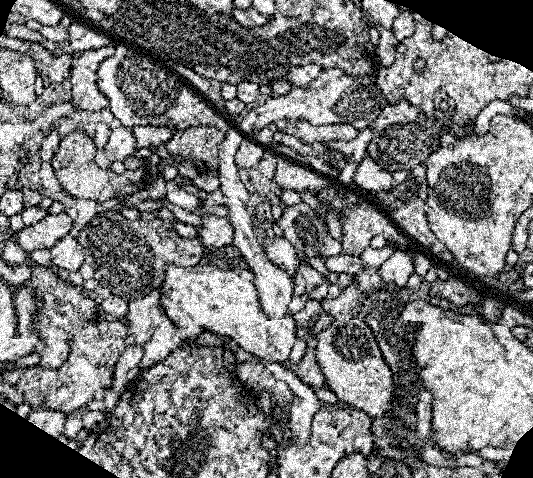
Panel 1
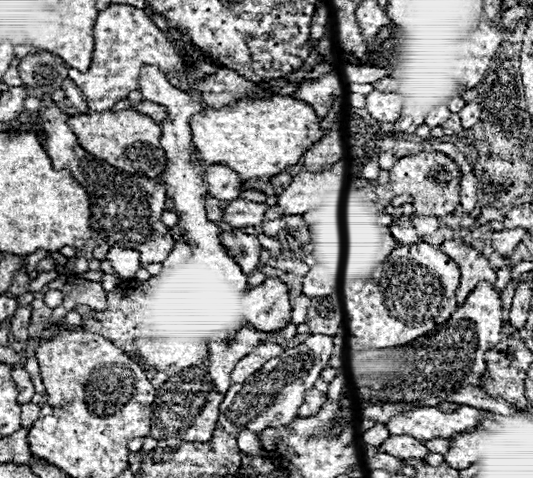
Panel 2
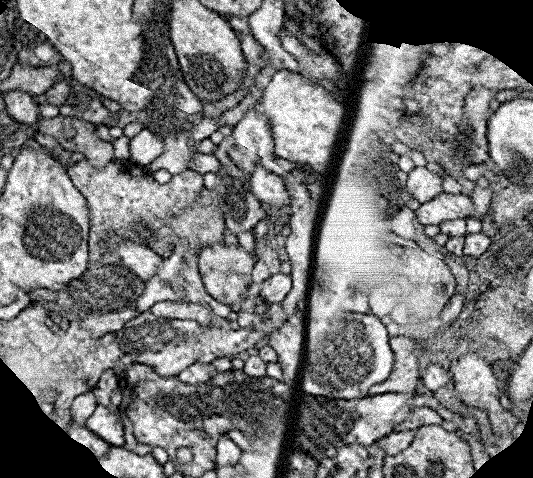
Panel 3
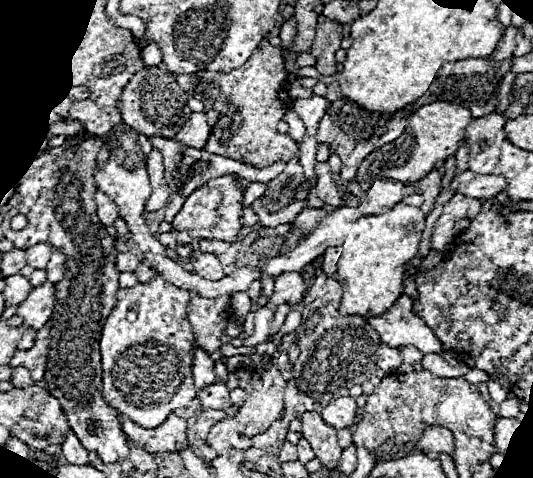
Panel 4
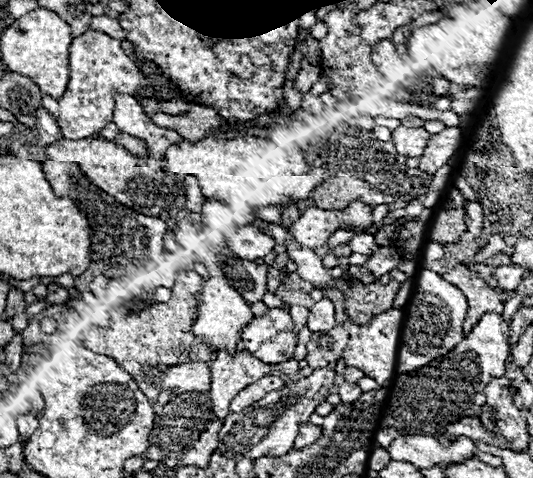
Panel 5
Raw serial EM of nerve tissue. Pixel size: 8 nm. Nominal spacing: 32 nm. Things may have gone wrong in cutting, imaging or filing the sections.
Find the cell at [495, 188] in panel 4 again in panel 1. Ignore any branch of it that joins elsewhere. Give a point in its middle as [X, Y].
[305, 405]

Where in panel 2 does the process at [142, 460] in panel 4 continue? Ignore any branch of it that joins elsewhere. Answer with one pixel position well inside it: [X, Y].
[504, 241]

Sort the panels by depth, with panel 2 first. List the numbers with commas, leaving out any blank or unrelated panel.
2, 5, 3, 1, 4

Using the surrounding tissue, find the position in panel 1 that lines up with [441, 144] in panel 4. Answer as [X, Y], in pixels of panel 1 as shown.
[348, 385]

